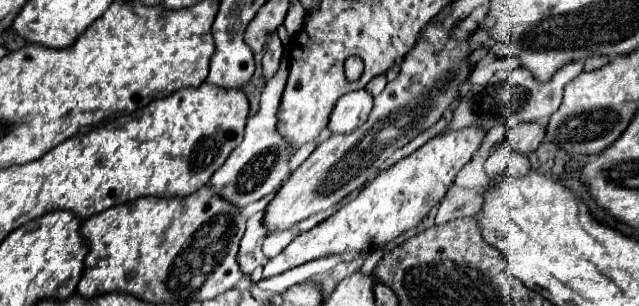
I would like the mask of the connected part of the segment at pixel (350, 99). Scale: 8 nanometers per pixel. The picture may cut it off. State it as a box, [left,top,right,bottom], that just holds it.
[328,90,372,134]

